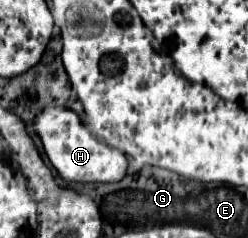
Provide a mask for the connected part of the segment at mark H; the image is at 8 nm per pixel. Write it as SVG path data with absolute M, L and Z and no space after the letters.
M57 105L47 107L37 117L35 131L39 133L39 137L43 141L49 161L53 163L53 167L59 171L59 175L63 179L85 181L85 183L93 183L93 181L111 183L111 181L119 181L125 177L125 171L127 171L125 155L105 143L99 143L73 111L69 111L65 107L57 107Z

